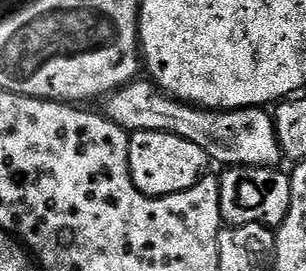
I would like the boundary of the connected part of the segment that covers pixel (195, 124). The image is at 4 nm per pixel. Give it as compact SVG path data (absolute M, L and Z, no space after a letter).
M148 78L130 81L117 92L111 93L103 104L103 115L125 132L165 132L178 138L186 138L186 142L202 146L209 161L216 163L217 160L218 163L224 164L220 166L270 168L279 165L279 160L282 160L275 119L269 113L267 116L264 108L197 108L187 102L165 96Z

